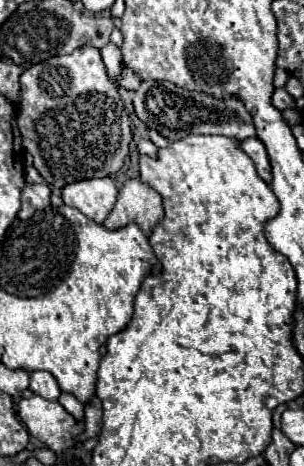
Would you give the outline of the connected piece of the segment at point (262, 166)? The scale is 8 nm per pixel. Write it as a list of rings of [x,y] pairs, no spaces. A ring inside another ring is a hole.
[[[252,137],[252,139],[244,139],[240,145],[242,145],[242,149],[250,155],[250,159],[254,161],[258,175],[260,175],[266,183],[270,183],[270,181],[272,181],[272,169],[270,169],[270,159],[268,159],[268,153],[266,153],[264,143],[262,143],[260,139]]]

